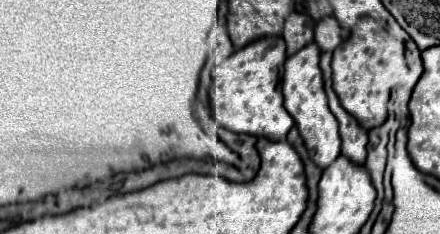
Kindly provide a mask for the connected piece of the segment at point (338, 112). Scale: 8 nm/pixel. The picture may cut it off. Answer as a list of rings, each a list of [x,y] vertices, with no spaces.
[[[322,54],[320,60],[320,68],[324,74],[324,90],[328,96],[328,106],[330,112],[336,116],[338,124],[340,124],[340,138],[342,138],[342,156],[348,156],[348,160],[356,160],[356,164],[364,164],[366,160],[366,142],[368,142],[368,134],[364,128],[358,126],[358,122],[340,106],[334,90],[332,90],[332,70],[330,70],[330,62],[332,62],[332,54]]]

